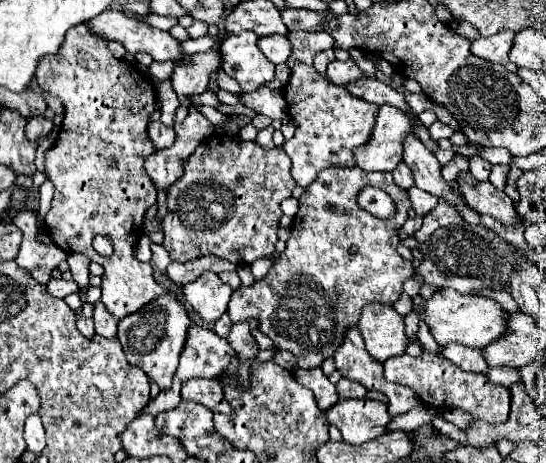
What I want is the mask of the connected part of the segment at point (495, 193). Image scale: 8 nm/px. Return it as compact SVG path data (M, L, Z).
M459 182L459 190L465 198L465 202L477 210L479 214L491 214L505 226L515 226L519 222L519 216L515 212L515 206L511 198L505 192L499 192L493 184L489 182L477 182L475 186L467 182Z

